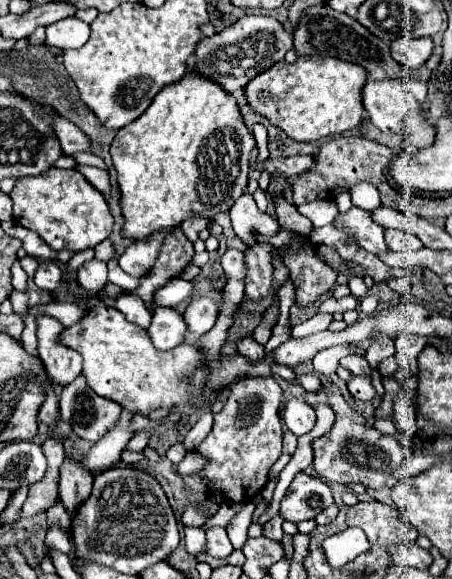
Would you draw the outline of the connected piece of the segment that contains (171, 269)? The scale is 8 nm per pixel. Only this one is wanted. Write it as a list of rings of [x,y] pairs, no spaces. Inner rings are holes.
[[[177,229],[173,235],[165,239],[157,263],[145,277],[141,277],[139,287],[135,291],[123,291],[123,293],[139,295],[145,307],[153,313],[155,311],[155,303],[153,303],[155,291],[167,285],[171,279],[175,279],[191,263],[193,255],[195,255],[193,243],[183,235],[181,229]]]

